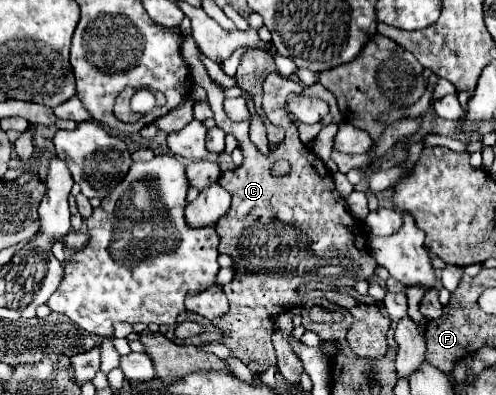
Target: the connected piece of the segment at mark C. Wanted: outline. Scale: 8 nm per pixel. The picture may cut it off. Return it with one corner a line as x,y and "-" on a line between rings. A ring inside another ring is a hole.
191,35
183,37
181,55
189,63
195,83
207,91
207,101
215,113
213,119
217,121
217,127
245,129
243,165
221,173
219,179
221,187
231,193
233,201
229,211
217,221
215,231
221,239
219,253
233,257
235,277
231,283
223,285
223,293
229,299
229,311
225,317
217,317
213,325
227,333
229,339
225,339
225,345
237,359
241,359
253,373
263,373
277,365
275,349
271,345
273,319
299,307
301,299
295,295
299,285
309,281
323,281
325,285
333,287
353,287
357,281
369,281
375,275
377,263
373,263
373,257
367,251
367,235
363,231
365,227
347,213
345,199
337,193
329,169
311,149
301,143
297,127
287,115
287,95
301,93
301,85
293,79
281,77
279,73
273,73
265,79
263,103
269,103
269,111
279,111
279,127
287,131
285,139
275,147
275,157
267,157
249,141
249,121
245,119
235,123
225,115
223,93
209,79
203,63
199,61
197,45
-
277,153
281,153
285,159
291,159
291,173
281,179
269,173
271,161
277,159
-
347,225
353,225
353,233
-
329,263
337,263
337,273
319,273
319,269

